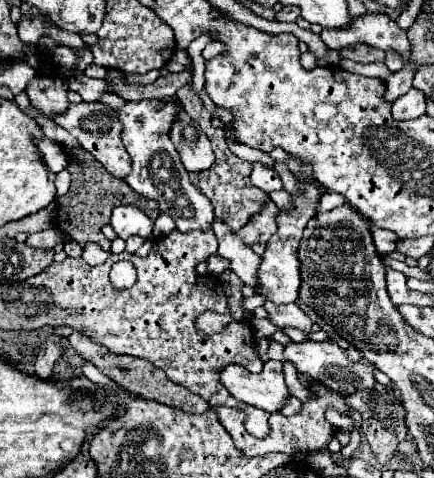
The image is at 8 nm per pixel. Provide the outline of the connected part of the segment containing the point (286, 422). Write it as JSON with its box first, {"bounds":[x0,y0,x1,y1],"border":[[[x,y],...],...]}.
{"bounds":[214,381,352,457],"border":[[[314,381],[308,391],[310,391],[310,397],[308,397],[308,401],[302,403],[302,411],[298,415],[292,415],[292,417],[284,417],[282,413],[272,413],[270,415],[270,435],[266,439],[256,439],[244,429],[244,425],[242,425],[244,415],[242,415],[240,409],[218,407],[214,411],[216,411],[222,427],[232,435],[232,441],[234,441],[236,449],[242,451],[244,455],[256,457],[256,455],[264,455],[264,453],[270,453],[270,451],[296,455],[296,453],[304,453],[304,451],[322,451],[332,441],[332,437],[336,435],[336,427],[332,423],[328,423],[328,419],[326,419],[326,409],[334,407],[340,415],[348,417],[348,411],[352,407],[346,403],[344,395],[340,395],[338,391],[334,391],[330,387],[324,387],[320,381]]]}

